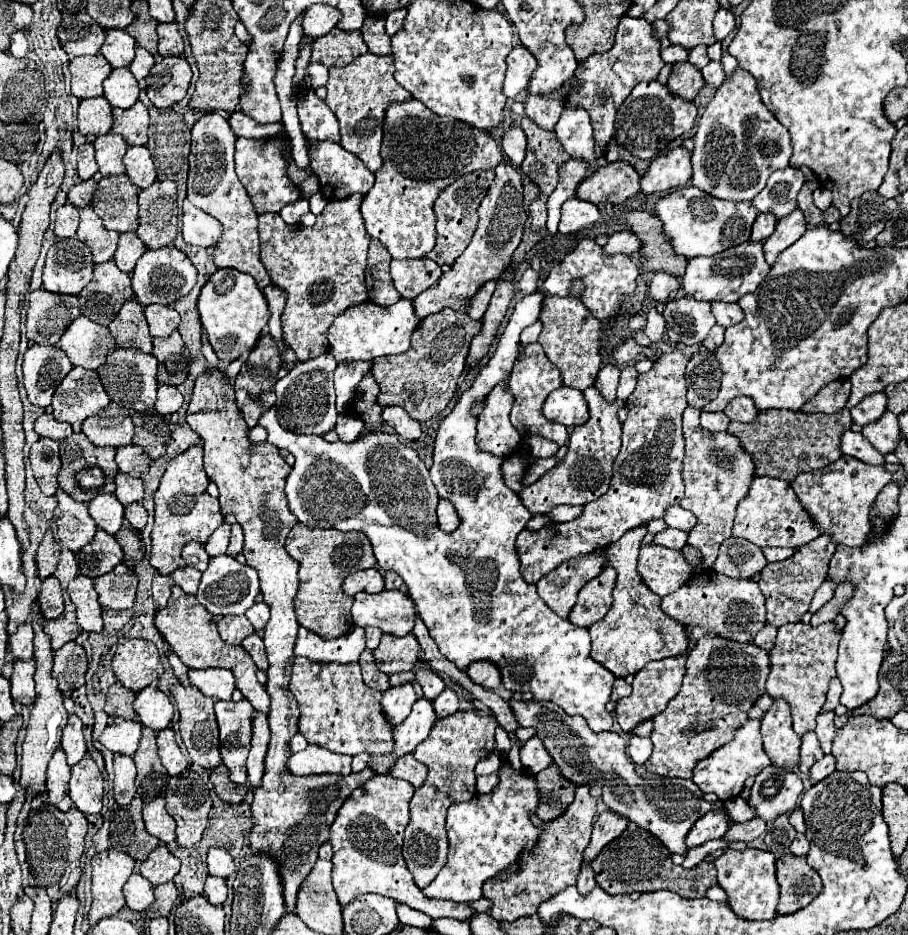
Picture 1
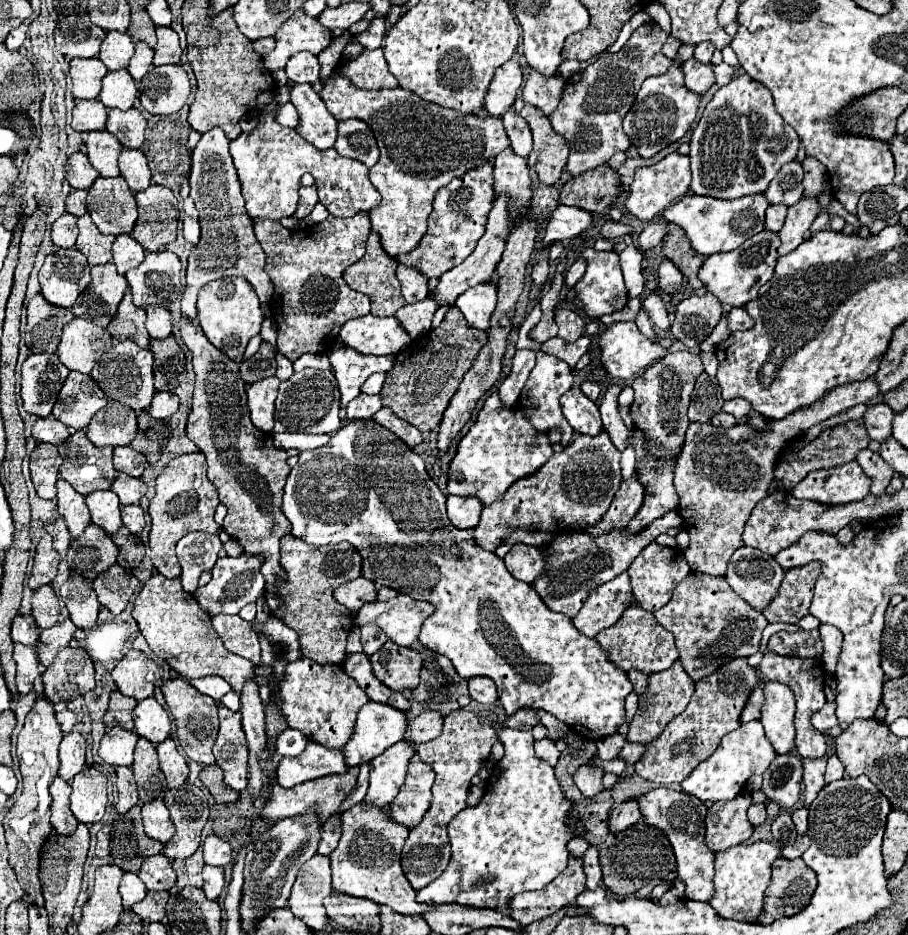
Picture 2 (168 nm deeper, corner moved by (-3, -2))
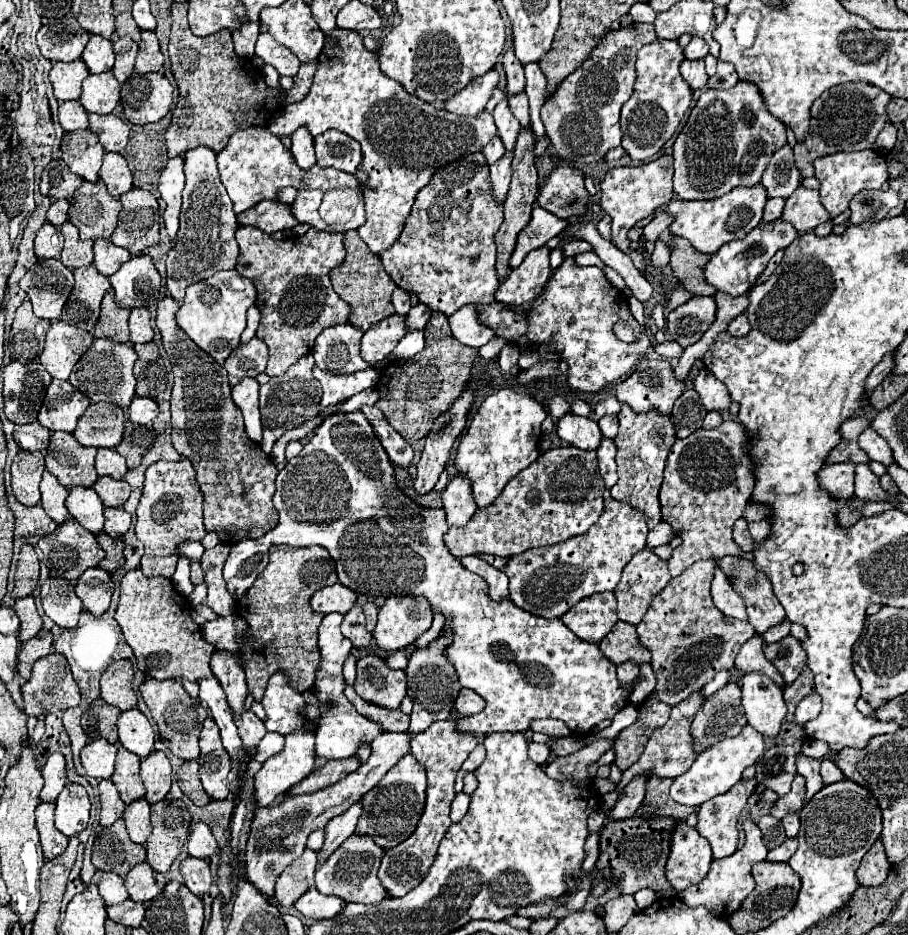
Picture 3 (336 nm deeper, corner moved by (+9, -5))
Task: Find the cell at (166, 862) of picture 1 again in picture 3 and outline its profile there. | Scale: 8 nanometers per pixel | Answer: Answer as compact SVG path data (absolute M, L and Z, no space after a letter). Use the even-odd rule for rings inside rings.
M139 863L127 873L125 887L133 901L151 901L159 893L155 871L147 867L147 863Z

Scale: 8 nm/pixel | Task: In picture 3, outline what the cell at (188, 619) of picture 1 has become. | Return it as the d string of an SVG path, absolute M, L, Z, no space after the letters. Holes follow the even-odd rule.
M139 569L129 571L121 581L121 599L115 611L123 637L137 657L137 667L153 679L189 679L213 677L211 653L215 647L203 641L201 627L191 619L191 605L165 577L145 577Z

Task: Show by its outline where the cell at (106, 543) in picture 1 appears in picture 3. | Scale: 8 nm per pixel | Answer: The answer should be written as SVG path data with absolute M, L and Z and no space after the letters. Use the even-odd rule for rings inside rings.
M75 519L65 521L53 533L39 539L37 547L43 551L43 563L59 577L75 581L85 569L97 567L105 557L93 533L83 529Z

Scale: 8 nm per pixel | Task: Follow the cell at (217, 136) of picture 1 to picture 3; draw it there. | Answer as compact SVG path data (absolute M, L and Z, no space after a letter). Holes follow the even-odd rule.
M199 145L199 149L191 149L185 153L185 189L183 189L183 207L181 207L181 229L175 237L175 247L169 251L167 257L167 291L169 295L181 305L185 297L185 289L193 283L199 283L207 279L209 275L221 271L221 269L235 269L239 259L239 247L235 241L237 231L237 215L233 213L233 203L219 179L217 163L215 163L215 151L207 145Z

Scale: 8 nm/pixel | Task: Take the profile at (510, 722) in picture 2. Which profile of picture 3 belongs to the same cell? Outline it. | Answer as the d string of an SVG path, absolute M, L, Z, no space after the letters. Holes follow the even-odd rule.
M539 719L539 721L531 721L531 731L541 731L541 733L547 733L547 735L553 735L553 737L567 737L569 735L569 729L563 721L559 719Z

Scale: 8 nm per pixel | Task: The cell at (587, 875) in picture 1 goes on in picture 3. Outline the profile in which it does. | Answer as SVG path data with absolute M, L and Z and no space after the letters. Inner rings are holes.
M593 833L587 837L585 841L585 859L583 859L583 865L581 869L583 871L591 871L595 867L595 861L599 857L599 835Z

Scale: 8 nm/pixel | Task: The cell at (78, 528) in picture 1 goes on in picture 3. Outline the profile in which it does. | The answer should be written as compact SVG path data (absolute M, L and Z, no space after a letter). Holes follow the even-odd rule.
M49 471L43 473L43 481L41 481L41 505L45 509L45 513L57 523L65 523L69 519L69 511L65 507L65 499L67 499L67 489L63 485L59 485L57 477L51 475Z

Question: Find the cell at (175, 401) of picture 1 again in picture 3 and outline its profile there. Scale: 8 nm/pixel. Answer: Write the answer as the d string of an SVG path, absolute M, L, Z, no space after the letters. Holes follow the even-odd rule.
M135 397L129 405L129 421L137 425L149 425L159 415L159 405L155 399L147 397Z

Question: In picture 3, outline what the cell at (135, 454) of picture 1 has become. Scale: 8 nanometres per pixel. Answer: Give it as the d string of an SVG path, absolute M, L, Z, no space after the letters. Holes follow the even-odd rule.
M99 449L95 469L99 475L123 479L123 475L127 473L127 463L125 463L125 457L121 457L115 449Z

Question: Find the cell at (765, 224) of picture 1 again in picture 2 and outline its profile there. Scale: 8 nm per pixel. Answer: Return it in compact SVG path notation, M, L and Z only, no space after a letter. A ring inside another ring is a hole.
M771 204L767 208L767 216L765 216L765 228L779 232L783 222L785 222L785 214L787 214L787 206L785 204Z

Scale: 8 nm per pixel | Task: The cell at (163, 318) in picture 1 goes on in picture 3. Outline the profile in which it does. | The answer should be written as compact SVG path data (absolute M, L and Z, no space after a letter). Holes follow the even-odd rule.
M145 307L131 309L129 331L131 331L131 343L149 343L149 341L153 341L155 331L151 329L151 315Z

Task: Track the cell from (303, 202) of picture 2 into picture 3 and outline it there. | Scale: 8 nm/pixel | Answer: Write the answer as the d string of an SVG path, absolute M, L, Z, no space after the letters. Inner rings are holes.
M261 201L251 211L241 213L237 217L237 221L239 221L239 225L259 227L265 233L291 229L291 227L297 225L297 221L295 221L295 217L291 213L291 205L281 203L281 201Z

